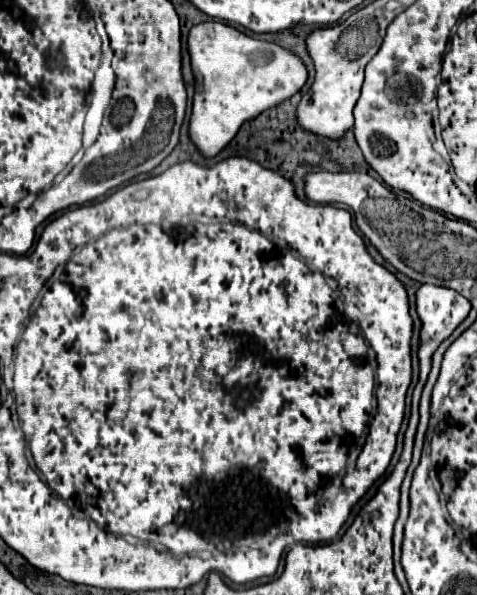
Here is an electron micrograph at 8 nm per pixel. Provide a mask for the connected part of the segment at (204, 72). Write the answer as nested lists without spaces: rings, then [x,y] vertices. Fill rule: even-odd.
[[[200,22],[188,34],[196,94],[190,116],[190,138],[204,156],[218,154],[238,128],[302,90],[308,68],[300,56],[274,44],[252,38],[224,22]]]

